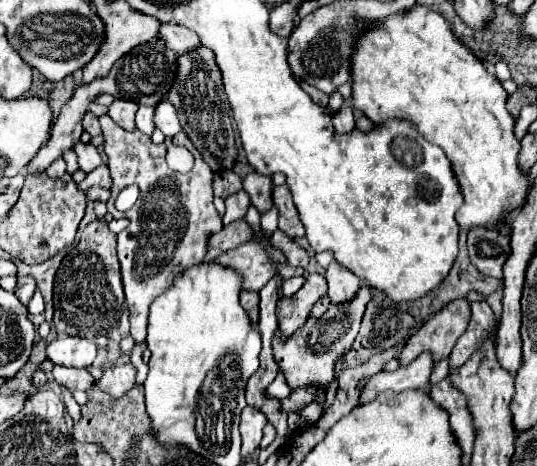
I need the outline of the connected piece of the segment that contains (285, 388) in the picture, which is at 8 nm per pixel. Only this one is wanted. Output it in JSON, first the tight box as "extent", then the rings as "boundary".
{"extent":[267,370,291,399],"boundary":[[[281,370],[278,371],[277,377],[267,388],[267,392],[278,399],[284,399],[289,396],[291,391]]]}

